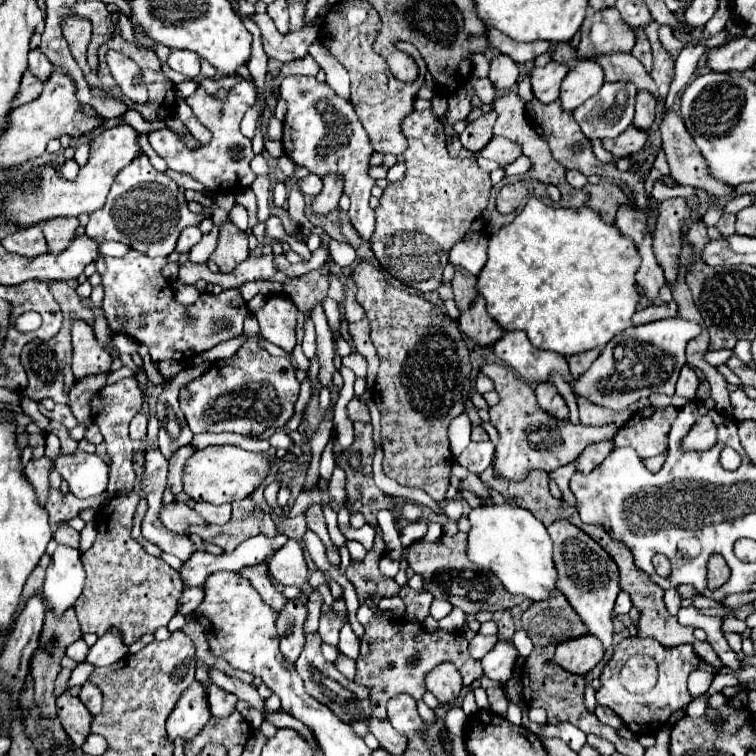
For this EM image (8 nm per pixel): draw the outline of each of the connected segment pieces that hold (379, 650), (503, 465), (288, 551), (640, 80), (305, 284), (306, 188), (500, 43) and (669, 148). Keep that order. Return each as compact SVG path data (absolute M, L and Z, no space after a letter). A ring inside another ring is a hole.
M372 605L372 609L376 617L364 625L364 637L360 639L360 655L356 659L358 671L354 681L358 685L366 685L372 689L374 715L370 719L370 731L380 741L382 749L396 755L396 753L404 753L404 747L408 747L408 739L394 737L396 731L392 729L387 718L387 703L390 697L408 693L414 699L422 699L422 695L426 693L426 683L424 683L426 673L430 673L438 663L444 663L444 661L450 661L458 667L466 687L476 679L480 679L484 673L482 673L480 661L470 657L468 639L460 631L436 629L430 633L420 623L406 621L404 617L388 619L380 615L380 609L376 605Z
M482 365L480 371L494 381L494 387L500 395L500 403L490 407L490 423L498 431L496 459L494 459L494 475L504 477L508 481L522 481L532 469L542 469L546 473L574 463L576 457L590 445L604 439L612 439L618 431L616 425L588 427L582 423L572 425L568 419L552 419L546 411L536 407L534 389L522 379L514 377L514 371L504 365Z
M290 539L270 561L268 561L270 575L280 585L296 585L306 587L308 577L308 565L304 557L304 549L298 541Z
M612 53L612 55L600 55L600 57L594 57L594 61L604 69L604 73L606 73L606 81L626 81L626 83L634 83L638 89L648 89L648 91L652 91L654 95L656 95L656 99L660 101L660 97L658 97L658 87L656 87L656 83L652 81L652 77L646 73L646 69L644 69L644 65L636 59L636 57L632 57L630 53Z
M320 267L318 271L310 271L298 279L290 279L284 285L284 293L296 303L298 311L304 317L310 317L316 303L322 303L328 293L328 267Z
M308 175L308 177L302 177L298 181L298 187L304 195L310 195L310 197L316 197L320 191L322 191L322 179L318 175Z
M488 27L488 43L496 49L500 49L500 53L512 57L516 63L528 63L534 57L546 53L550 49L548 41L532 41L532 43L520 43L514 39L508 39L506 35L500 35L500 31L496 31L494 27Z
M670 111L668 115L662 117L660 123L660 133L662 133L662 149L668 157L668 165L670 165L670 175L680 183L680 185L690 185L690 187L702 187L706 189L710 195L716 197L726 197L732 195L734 189L728 187L728 183L720 183L720 179L712 179L712 175L708 175L708 163L704 163L704 157L700 155L700 149L696 147L694 139L688 135L684 121L680 119L680 115L676 111Z

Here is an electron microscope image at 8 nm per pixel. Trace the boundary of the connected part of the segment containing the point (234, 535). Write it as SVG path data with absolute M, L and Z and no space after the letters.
M250 497L232 503L232 519L218 527L218 525L206 525L198 529L198 535L206 543L216 543L224 551L236 549L242 541L254 535L266 535L274 537L276 535L276 523L272 513L256 513L254 501Z

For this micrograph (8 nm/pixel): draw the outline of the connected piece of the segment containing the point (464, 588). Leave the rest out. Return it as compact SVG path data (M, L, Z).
M458 533L454 537L442 535L436 543L418 541L408 549L408 563L416 573L424 575L426 591L430 591L438 599L448 599L454 607L460 607L464 613L512 609L514 605L520 605L524 601L520 595L510 595L500 583L500 579L496 579L496 575L472 565L472 561L466 555L466 545L466 533Z

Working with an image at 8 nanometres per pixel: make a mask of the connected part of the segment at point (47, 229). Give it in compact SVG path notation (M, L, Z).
M60 217L60 219L48 219L42 223L42 231L46 235L46 243L50 247L50 253L60 253L68 247L68 243L74 239L78 229L76 217Z

